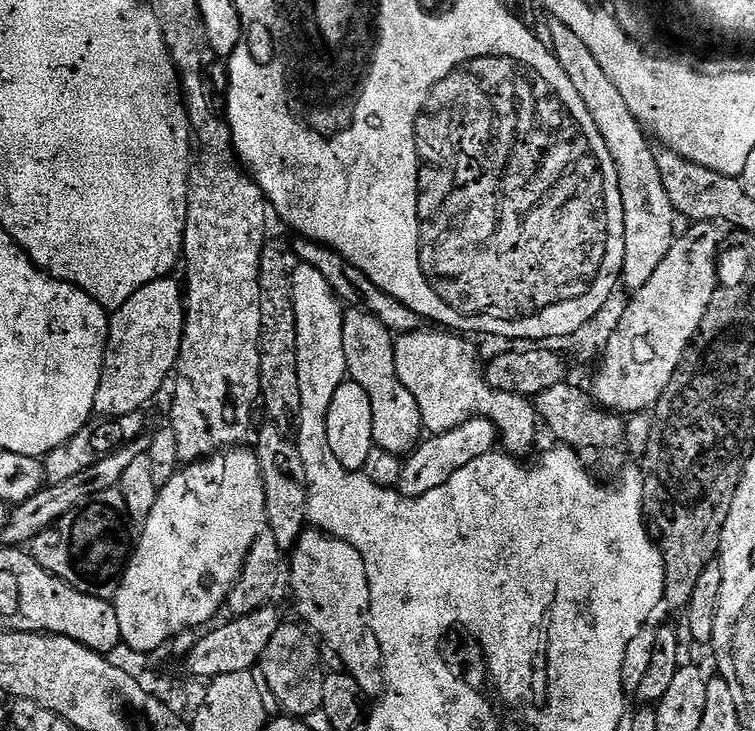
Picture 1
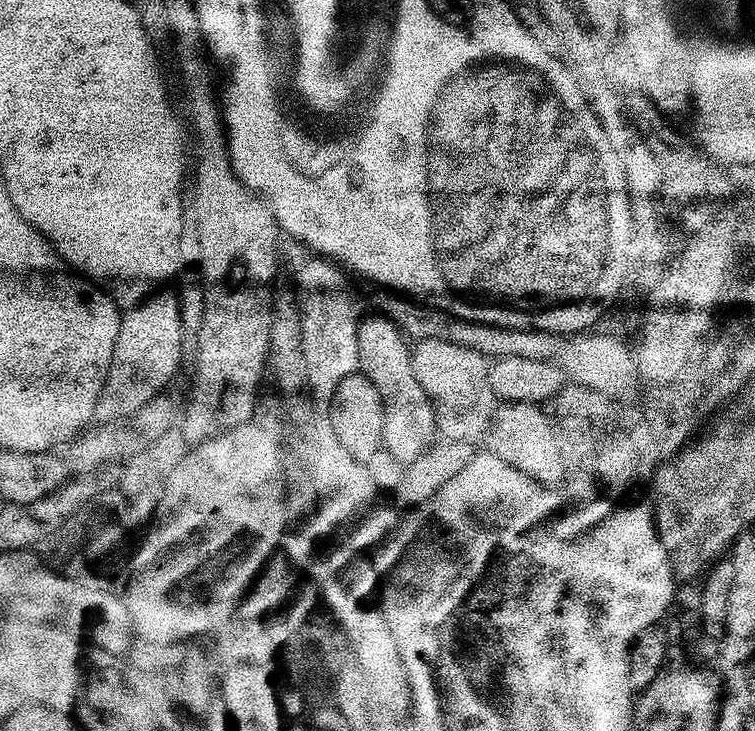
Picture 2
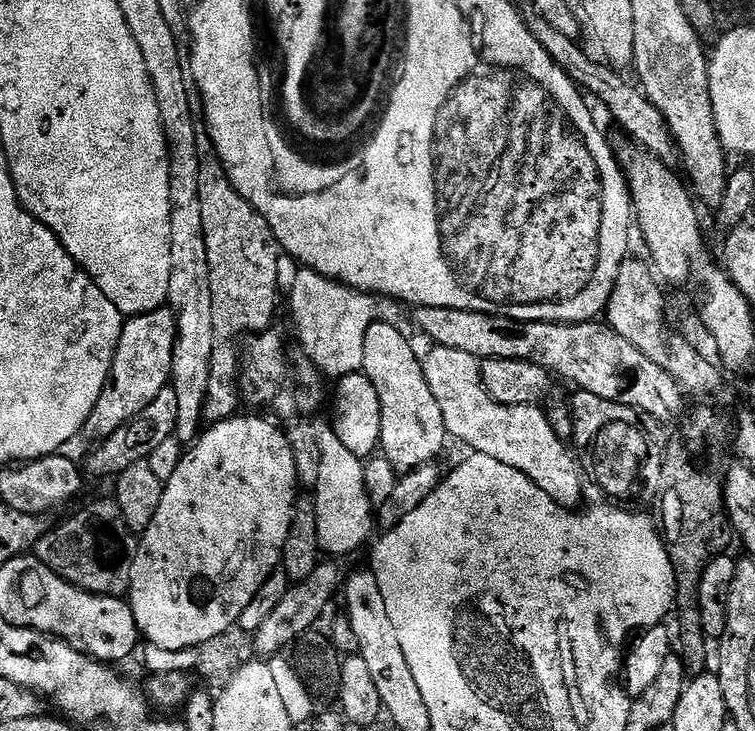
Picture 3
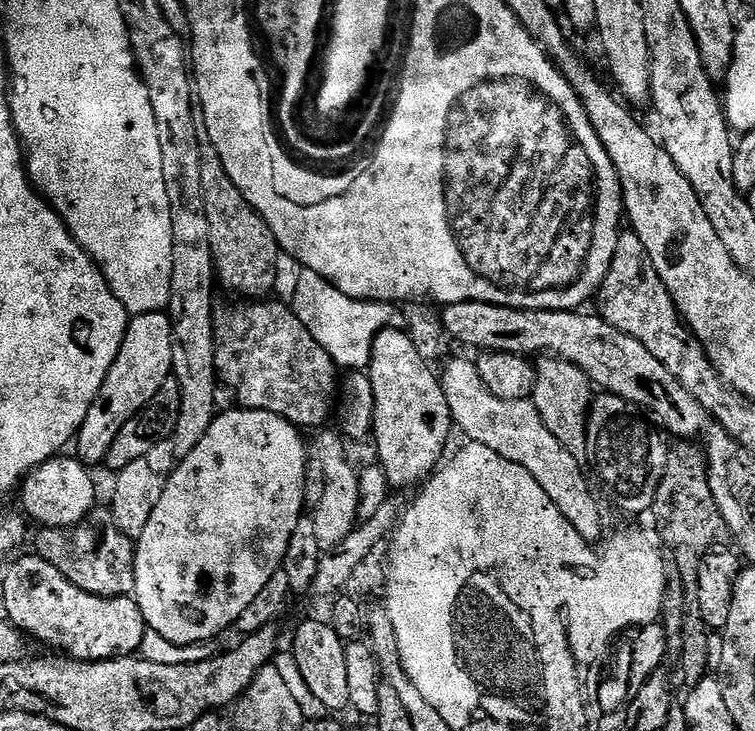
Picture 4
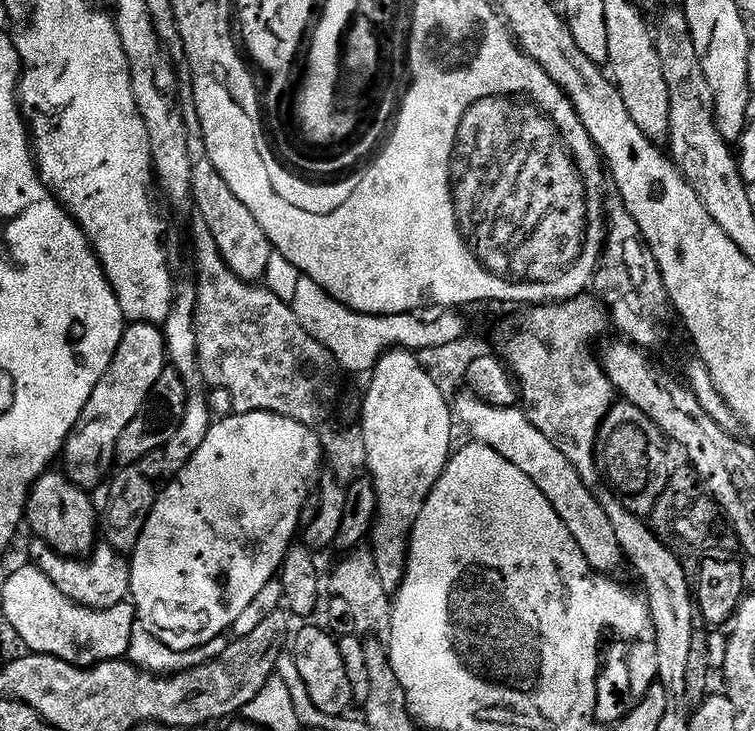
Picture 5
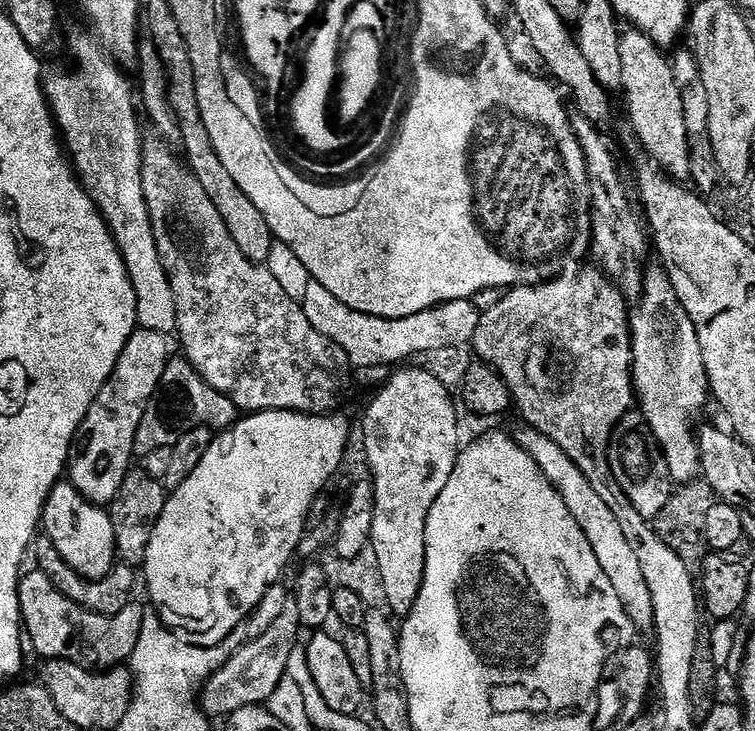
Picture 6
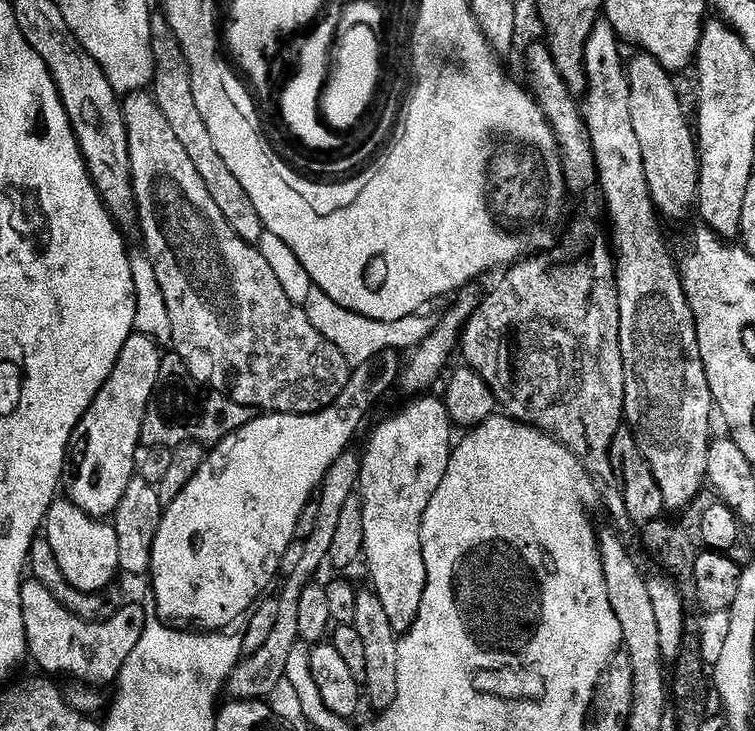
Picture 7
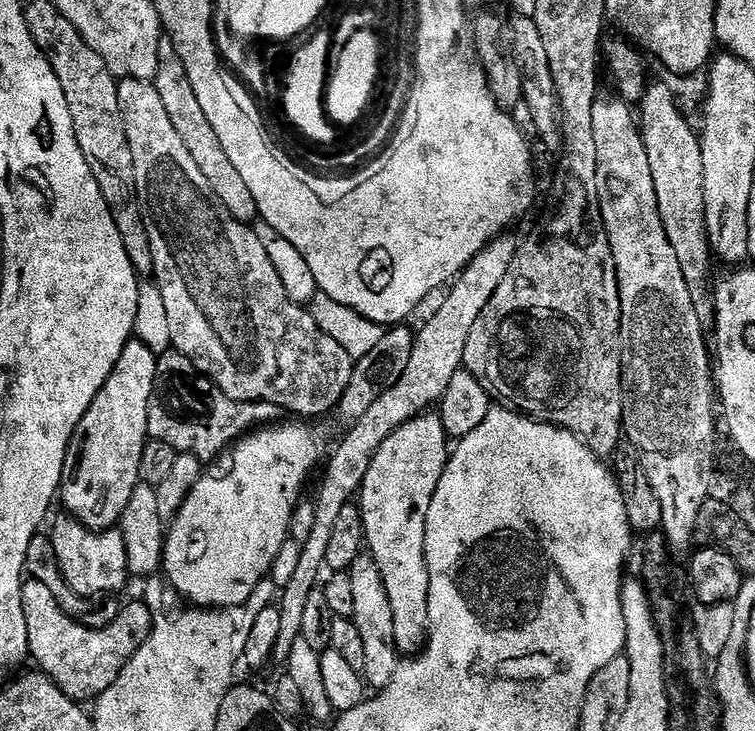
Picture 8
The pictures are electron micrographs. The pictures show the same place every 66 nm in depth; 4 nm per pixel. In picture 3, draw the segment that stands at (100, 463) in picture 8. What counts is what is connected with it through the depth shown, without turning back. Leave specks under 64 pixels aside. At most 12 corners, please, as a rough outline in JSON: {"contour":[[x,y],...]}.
{"contour":[[171,307],[124,321],[86,425],[97,438],[142,414],[172,379]]}

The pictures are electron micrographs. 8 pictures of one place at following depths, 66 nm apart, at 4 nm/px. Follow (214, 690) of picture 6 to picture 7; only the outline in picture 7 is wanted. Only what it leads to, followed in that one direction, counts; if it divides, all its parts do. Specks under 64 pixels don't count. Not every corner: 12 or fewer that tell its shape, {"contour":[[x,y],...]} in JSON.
{"contour":[[361,457],[327,471],[304,558],[285,577],[270,638],[230,674],[233,700],[264,700],[300,640],[302,592],[327,563]]}

